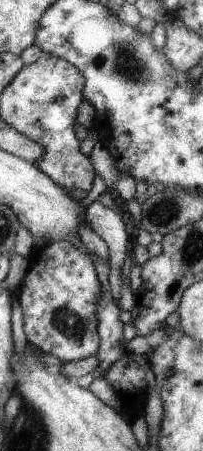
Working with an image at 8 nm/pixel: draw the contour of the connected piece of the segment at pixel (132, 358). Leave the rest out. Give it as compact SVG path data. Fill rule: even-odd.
M124 351L102 373L102 379L106 379L114 389L120 403L119 415L124 421L131 422L136 417L143 417L145 404L156 389L157 382L148 358L146 354Z

